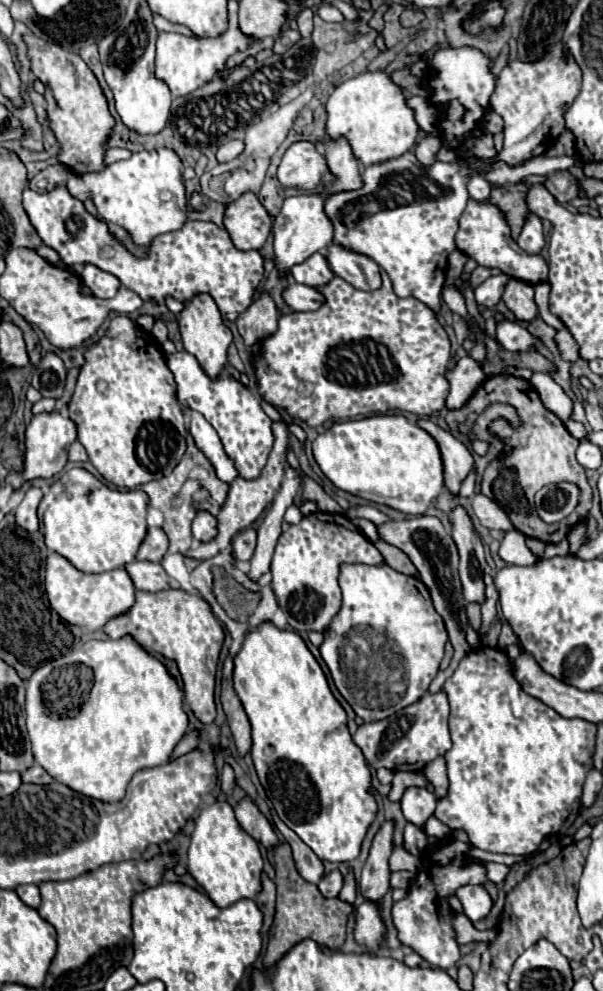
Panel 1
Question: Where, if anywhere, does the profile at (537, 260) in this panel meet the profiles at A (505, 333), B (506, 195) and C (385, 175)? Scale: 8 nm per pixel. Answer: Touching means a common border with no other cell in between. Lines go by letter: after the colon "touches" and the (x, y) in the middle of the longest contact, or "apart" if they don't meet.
A: apart
B: touches (504, 219)
C: touches (457, 224)

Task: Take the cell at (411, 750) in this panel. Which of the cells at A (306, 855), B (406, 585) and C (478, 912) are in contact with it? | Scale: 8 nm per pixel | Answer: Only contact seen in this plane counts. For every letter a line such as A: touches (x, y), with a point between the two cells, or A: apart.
A: apart
B: touches (398, 710)
C: apart

